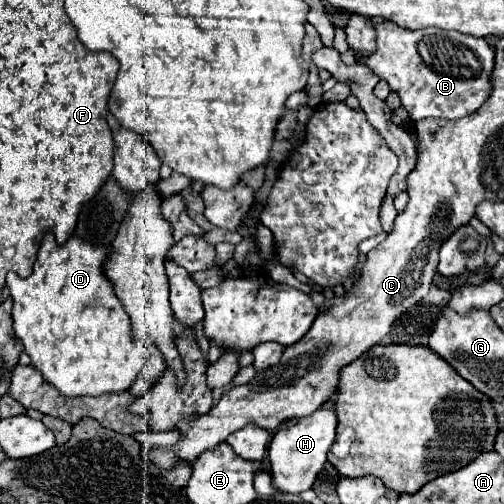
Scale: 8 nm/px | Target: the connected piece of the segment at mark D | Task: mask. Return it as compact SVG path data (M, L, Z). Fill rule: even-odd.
M46 234L36 256L34 272L28 278L20 278L8 272L6 286L12 296L12 320L16 338L22 342L24 352L30 356L32 366L38 368L48 384L52 384L62 396L102 396L104 392L126 392L148 362L150 340L138 340L130 328L130 318L114 296L112 284L102 274L102 262L110 248L92 246L80 238L70 238L58 246L52 234Z

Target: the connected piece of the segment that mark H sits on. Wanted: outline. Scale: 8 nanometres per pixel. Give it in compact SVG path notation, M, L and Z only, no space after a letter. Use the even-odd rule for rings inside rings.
M320 408L310 416L304 418L294 418L286 422L272 438L270 448L268 448L268 458L270 458L270 470L272 470L272 480L274 486L282 492L290 494L300 494L308 488L312 488L318 472L326 464L326 454L330 446L334 444L336 438L336 412L330 408Z

